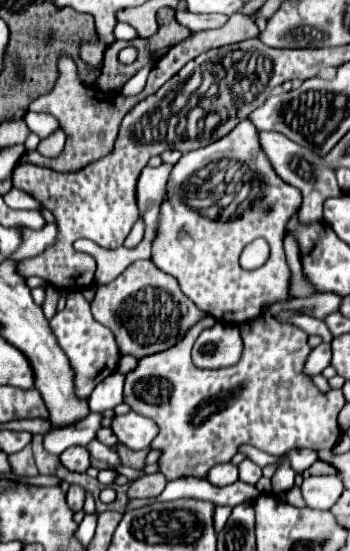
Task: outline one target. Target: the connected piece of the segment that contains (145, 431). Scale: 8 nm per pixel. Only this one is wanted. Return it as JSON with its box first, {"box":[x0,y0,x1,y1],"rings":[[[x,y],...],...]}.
{"box":[111,411,159,449],"rings":[[[135,411],[115,417],[111,423],[111,429],[115,431],[119,443],[123,443],[129,449],[149,449],[151,441],[157,437],[159,427],[149,417],[143,417]]]}

